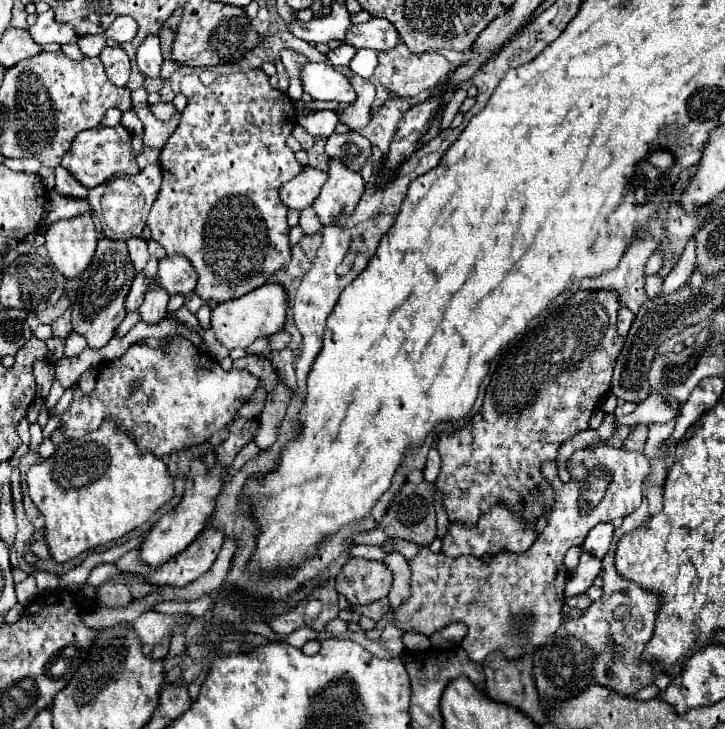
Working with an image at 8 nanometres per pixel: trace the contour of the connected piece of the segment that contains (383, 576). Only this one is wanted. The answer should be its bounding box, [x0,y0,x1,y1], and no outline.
[336,559,392,607]

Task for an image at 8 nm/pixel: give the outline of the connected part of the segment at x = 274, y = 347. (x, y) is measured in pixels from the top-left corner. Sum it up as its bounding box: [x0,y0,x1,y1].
[268,331,290,351]

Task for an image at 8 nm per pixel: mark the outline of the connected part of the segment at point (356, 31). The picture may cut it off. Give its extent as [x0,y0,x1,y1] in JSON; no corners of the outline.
[344,17,398,51]

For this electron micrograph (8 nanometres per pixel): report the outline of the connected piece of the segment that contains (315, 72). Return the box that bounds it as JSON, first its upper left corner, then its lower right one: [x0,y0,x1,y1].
[300,61,356,105]

